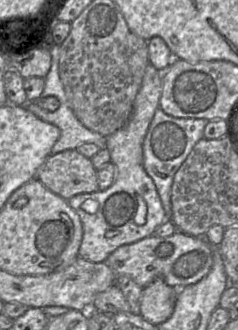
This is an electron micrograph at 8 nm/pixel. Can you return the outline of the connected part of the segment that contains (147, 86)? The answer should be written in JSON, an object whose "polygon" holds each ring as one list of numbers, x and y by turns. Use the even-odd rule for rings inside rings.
{"polygon":[[148,63,130,118,106,139,105,148,110,153,110,162,116,166,115,182,106,190,78,194,67,200,78,214,83,228,78,257,94,263,105,262,118,247,154,235,156,228,167,219,156,186,144,169,142,148,149,125,159,107,161,92,162,72]]}

